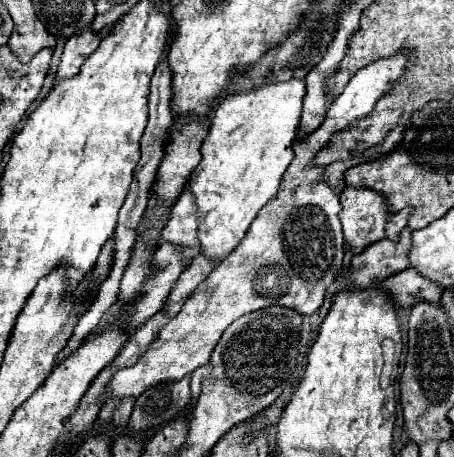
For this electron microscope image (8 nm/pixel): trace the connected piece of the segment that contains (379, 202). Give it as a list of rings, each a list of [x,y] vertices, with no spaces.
[[[344,187],[340,195],[342,211],[340,221],[344,239],[352,245],[354,253],[360,253],[366,245],[384,239],[384,229],[392,213],[382,193],[372,189]]]

